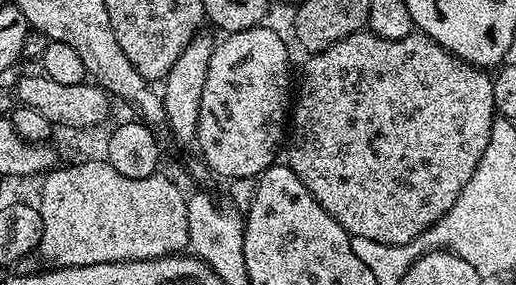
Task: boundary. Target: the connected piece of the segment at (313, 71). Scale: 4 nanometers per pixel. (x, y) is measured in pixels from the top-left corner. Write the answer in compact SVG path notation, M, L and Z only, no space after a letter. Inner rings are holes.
M369 30L352 34L348 38L340 38L323 52L313 53L310 61L302 68L302 81L297 81L296 95L292 100L292 119L288 124L288 148L290 144L290 169L304 182L308 194L344 226L344 230L351 236L372 238L372 242L385 244L407 244L416 237L423 236L437 220L444 218L460 198L460 190L468 186L468 178L476 170L484 150L488 146L488 138L492 134L492 126L496 119L494 99L492 98L492 76L489 71L475 67L474 64L464 62L459 56L453 56L444 46L440 46L432 38L422 35L415 30L408 38L380 38Z

